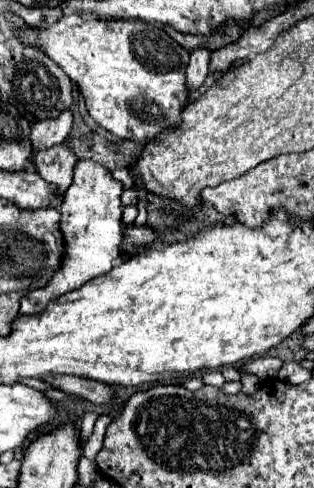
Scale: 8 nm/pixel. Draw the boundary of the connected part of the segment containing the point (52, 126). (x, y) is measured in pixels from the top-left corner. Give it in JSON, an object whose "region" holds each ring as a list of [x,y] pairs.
{"region":[[[69,110],[61,112],[61,116],[57,120],[41,120],[37,124],[33,124],[31,134],[29,134],[33,152],[51,148],[53,144],[61,144],[69,136],[71,126],[73,126],[73,116]]]}

